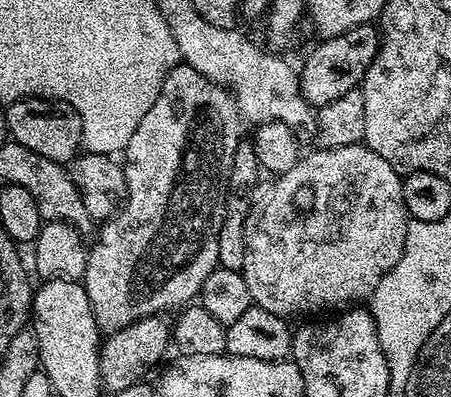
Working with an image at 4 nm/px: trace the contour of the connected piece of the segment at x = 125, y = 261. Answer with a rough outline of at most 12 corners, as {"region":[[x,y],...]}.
{"region":[[183,61],[123,152],[83,286],[102,332],[219,265],[241,112]]}

